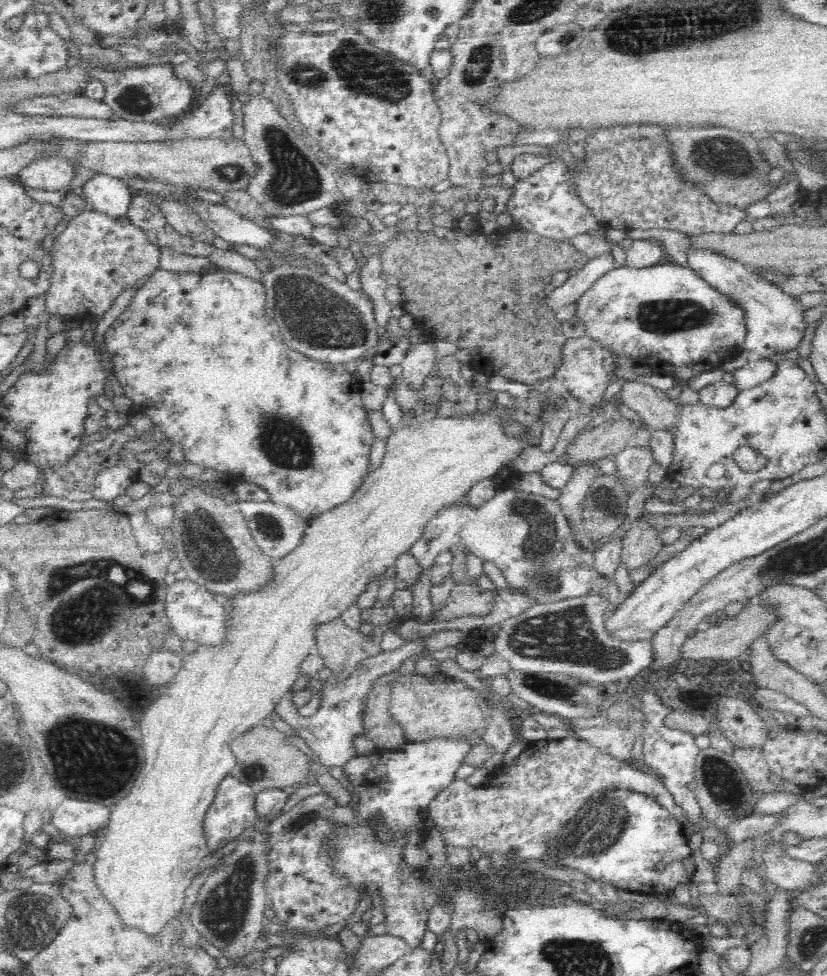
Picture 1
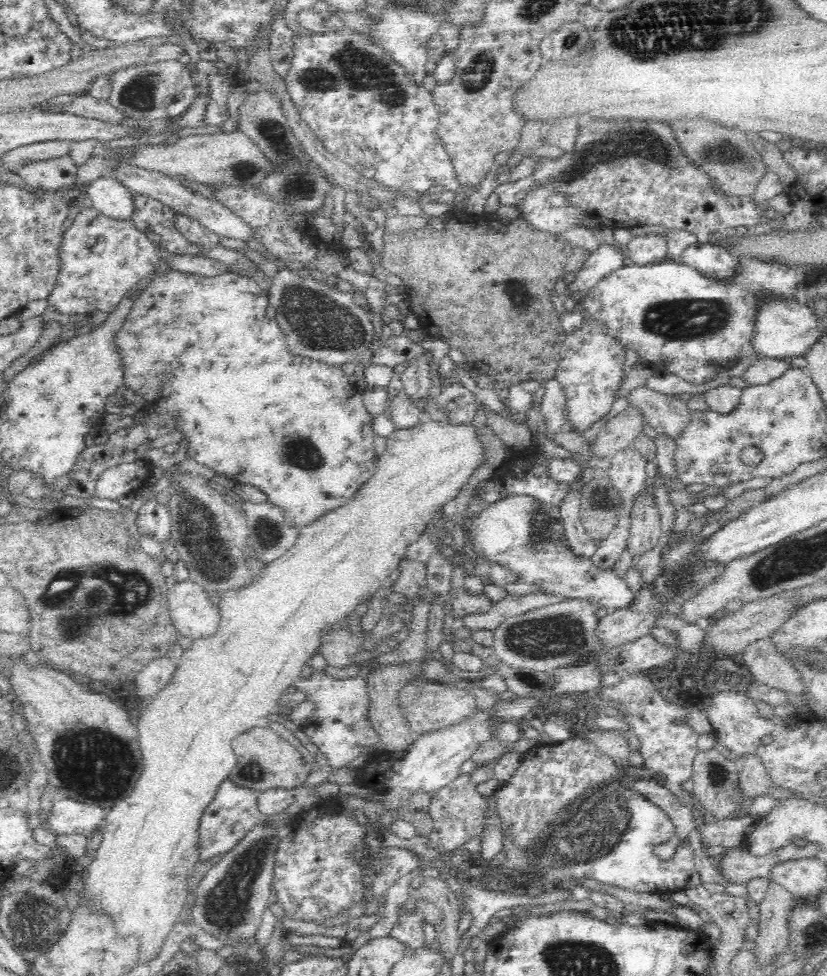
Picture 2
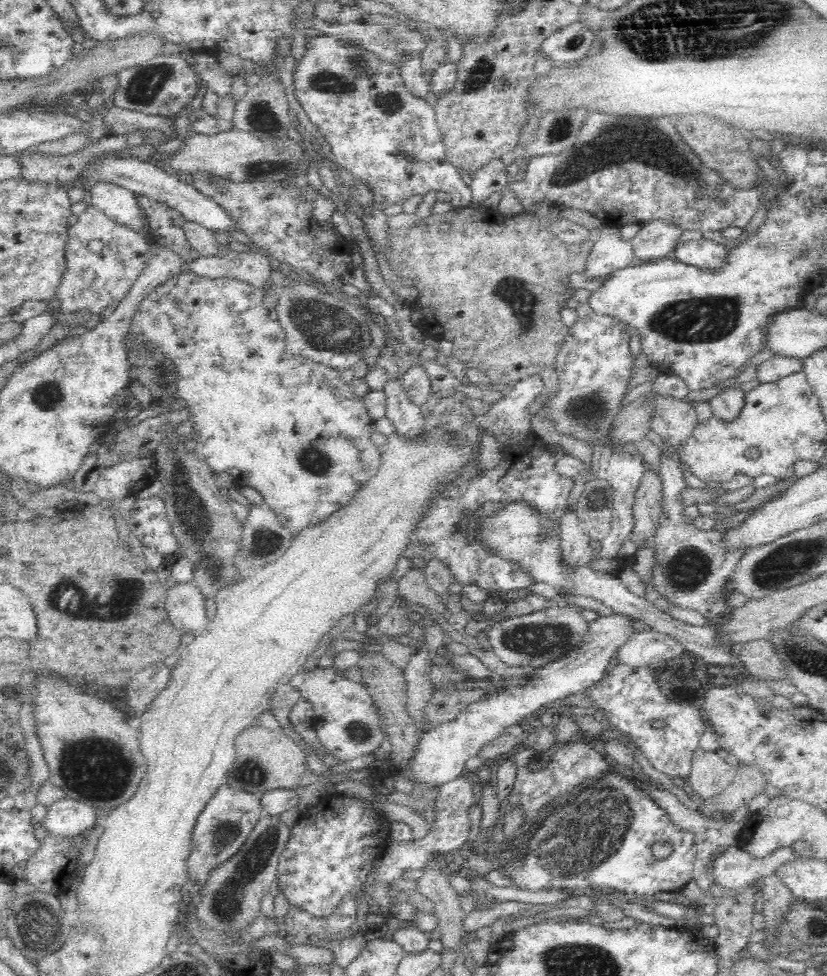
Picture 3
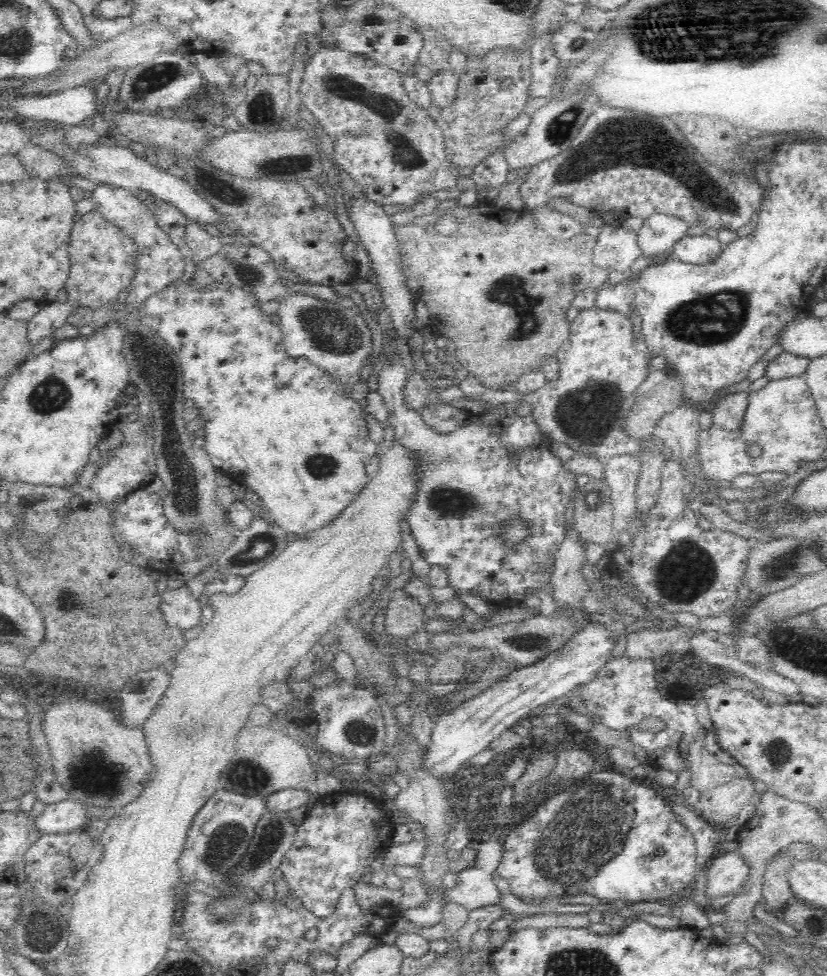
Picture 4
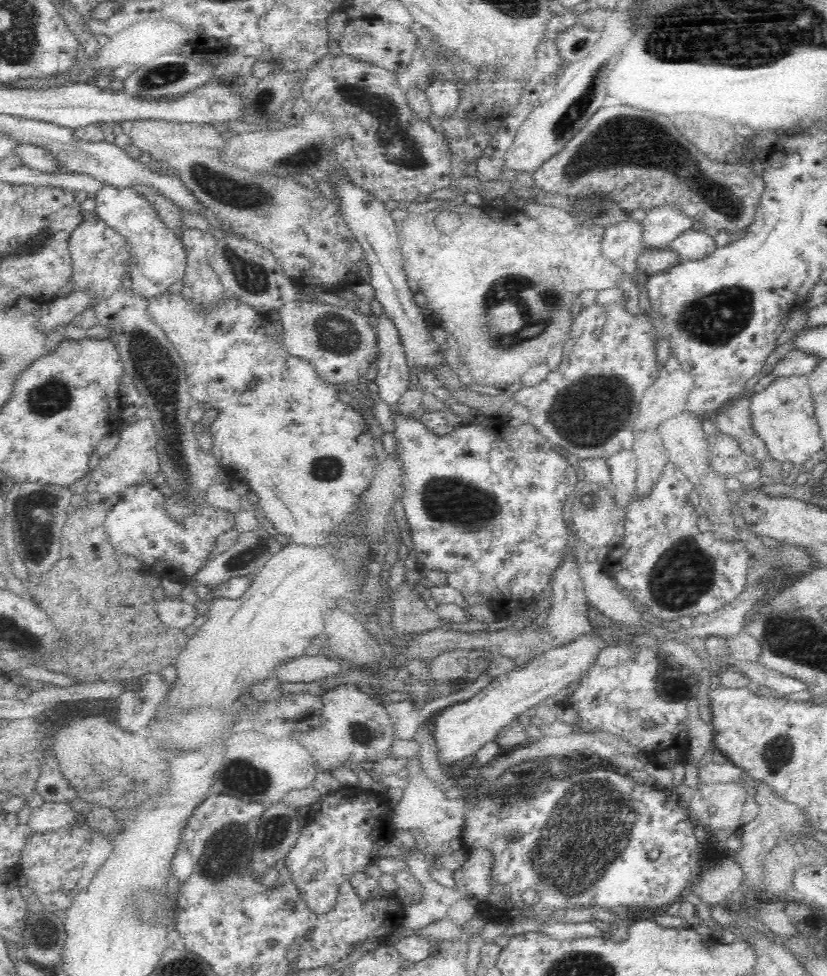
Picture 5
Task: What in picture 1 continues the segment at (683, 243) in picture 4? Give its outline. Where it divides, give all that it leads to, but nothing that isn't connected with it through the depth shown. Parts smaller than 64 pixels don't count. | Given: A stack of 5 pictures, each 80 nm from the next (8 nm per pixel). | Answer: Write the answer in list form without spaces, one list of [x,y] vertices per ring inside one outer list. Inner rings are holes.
[[[712,249],[687,250],[687,264],[698,273],[698,276],[706,279],[710,285],[718,287],[722,293],[734,297],[746,311],[748,321],[748,334],[746,336],[746,348],[756,352],[760,358],[770,358],[774,354],[784,354],[800,348],[800,342],[806,338],[808,321],[804,318],[804,312],[808,307],[796,301],[796,297],[786,294],[769,282],[763,281],[757,273],[736,261],[724,253]]]

